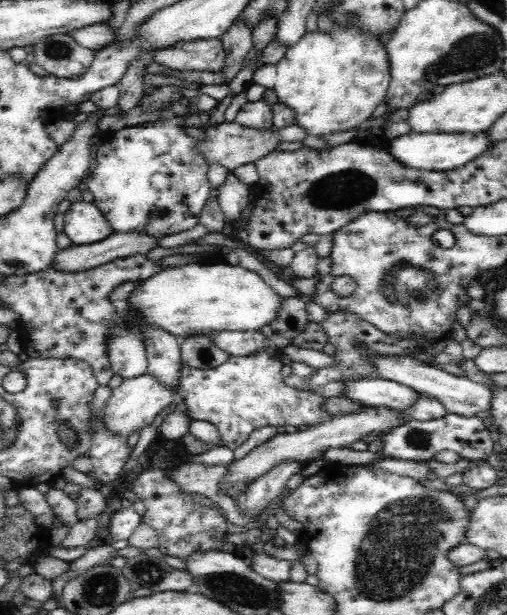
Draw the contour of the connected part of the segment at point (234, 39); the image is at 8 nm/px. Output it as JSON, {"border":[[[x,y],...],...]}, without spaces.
{"border":[[[240,19],[240,21],[235,21],[220,36],[222,42],[226,63],[224,67],[219,71],[223,75],[223,85],[230,85],[232,79],[238,75],[238,72],[244,67],[244,57],[246,53],[252,49],[252,31],[247,27],[247,23]]]}

